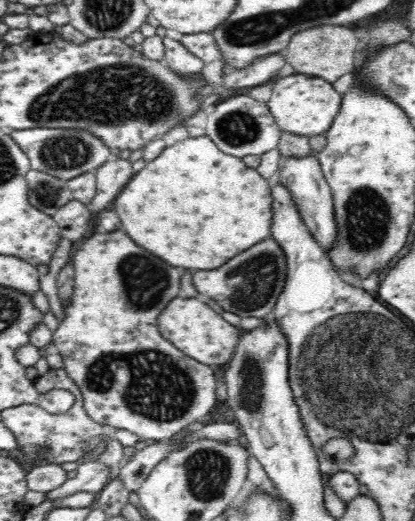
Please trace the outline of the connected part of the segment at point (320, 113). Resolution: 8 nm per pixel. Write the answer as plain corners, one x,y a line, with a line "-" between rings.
295,72
291,76
277,80
277,84
271,88
271,96
267,102
282,131
308,138
317,134
323,135
331,128
341,103
342,96
329,81

